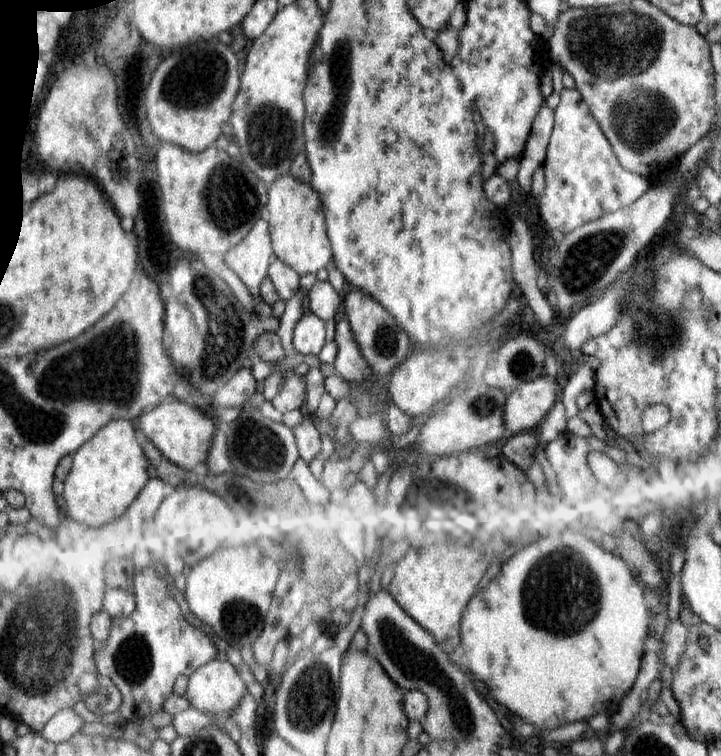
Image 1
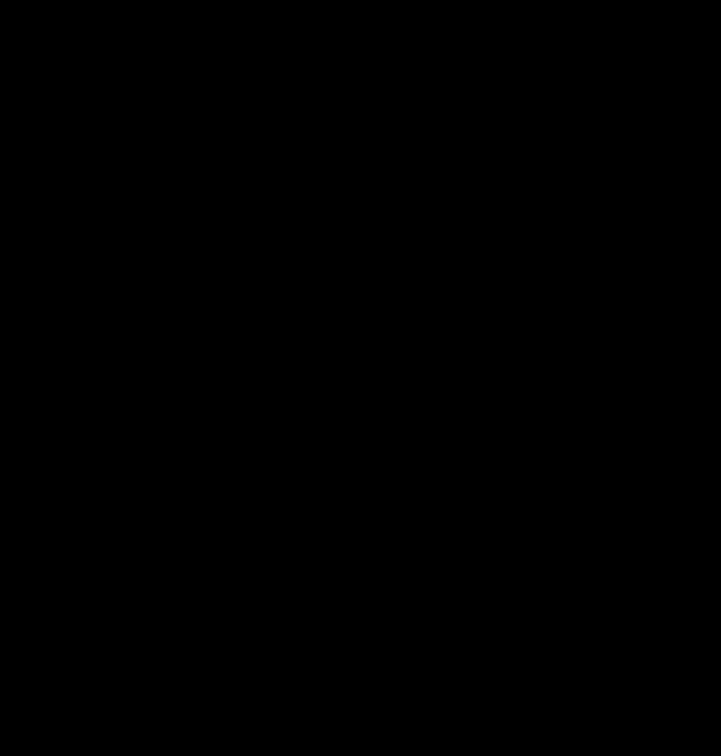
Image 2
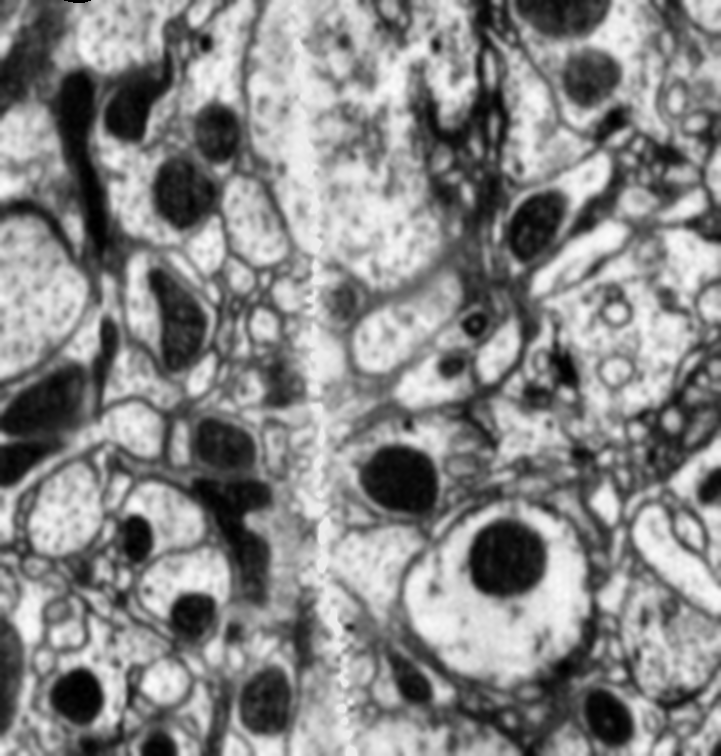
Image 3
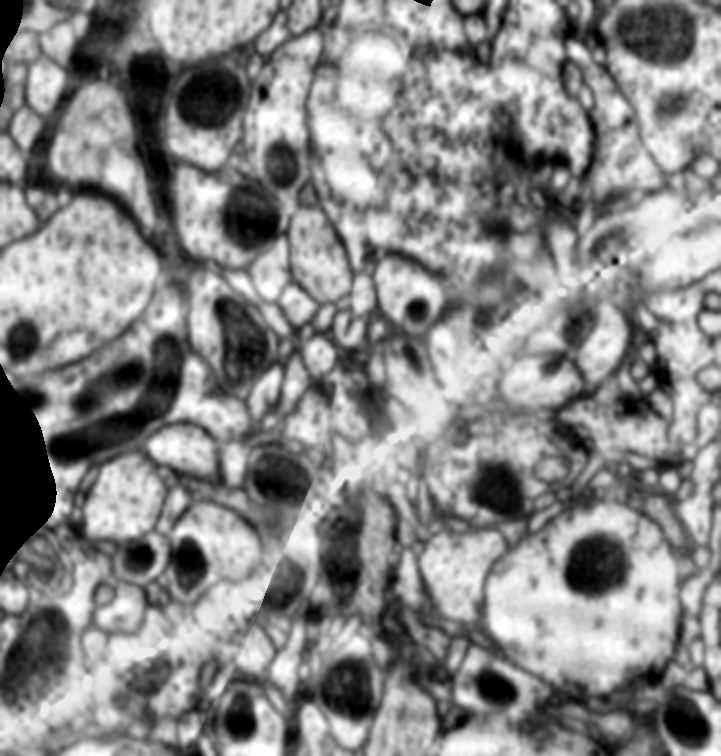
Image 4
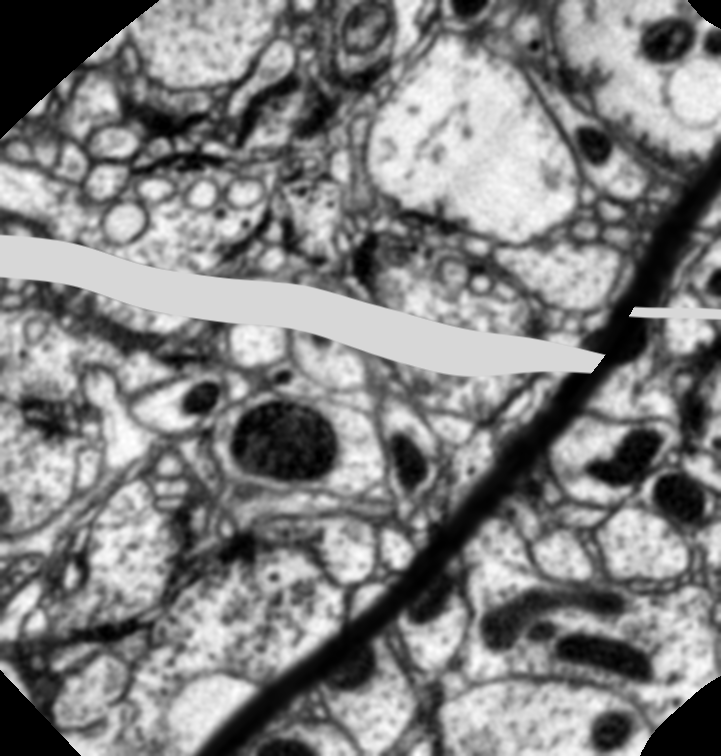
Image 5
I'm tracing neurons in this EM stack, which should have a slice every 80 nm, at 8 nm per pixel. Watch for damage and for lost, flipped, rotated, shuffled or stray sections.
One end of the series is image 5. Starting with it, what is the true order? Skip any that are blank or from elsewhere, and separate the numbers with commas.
5, 4, 3, 1

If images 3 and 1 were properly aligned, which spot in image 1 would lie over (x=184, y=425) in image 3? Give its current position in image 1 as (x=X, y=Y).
(x=218, y=429)

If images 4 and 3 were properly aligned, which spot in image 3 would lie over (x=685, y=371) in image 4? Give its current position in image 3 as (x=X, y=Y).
(x=586, y=361)

